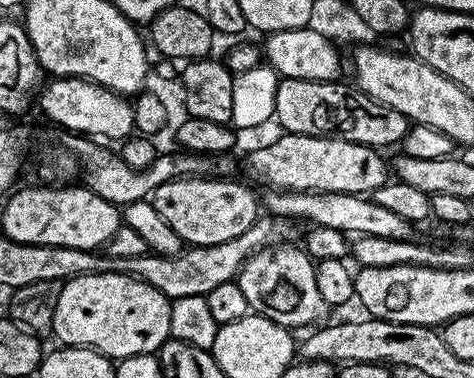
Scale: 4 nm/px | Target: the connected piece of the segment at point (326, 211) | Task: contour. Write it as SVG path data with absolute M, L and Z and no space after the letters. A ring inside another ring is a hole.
M270 189L265 192L264 207L271 216L295 221L294 219L311 219L318 227L336 229L349 233L354 237L371 235L372 237L388 237L389 239L410 239L415 224L410 223L392 209L384 209L384 205L376 205L373 198L348 193L328 193L327 191L280 191Z

